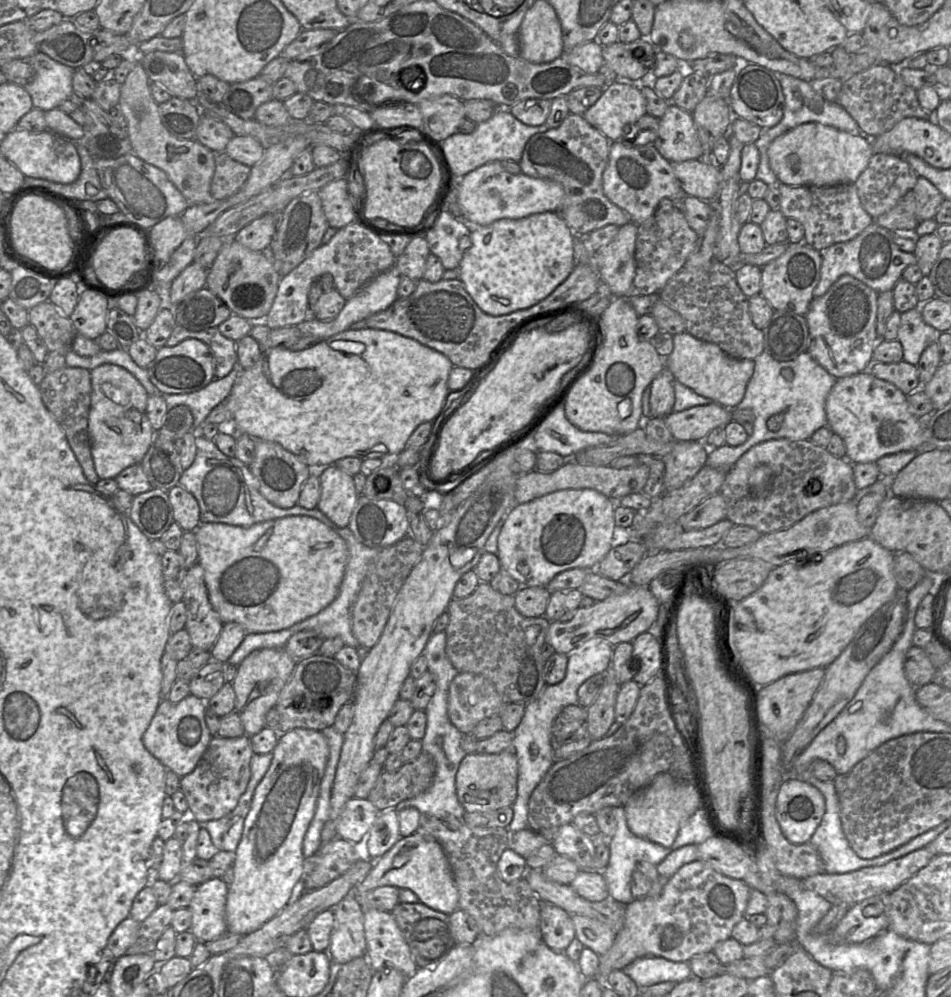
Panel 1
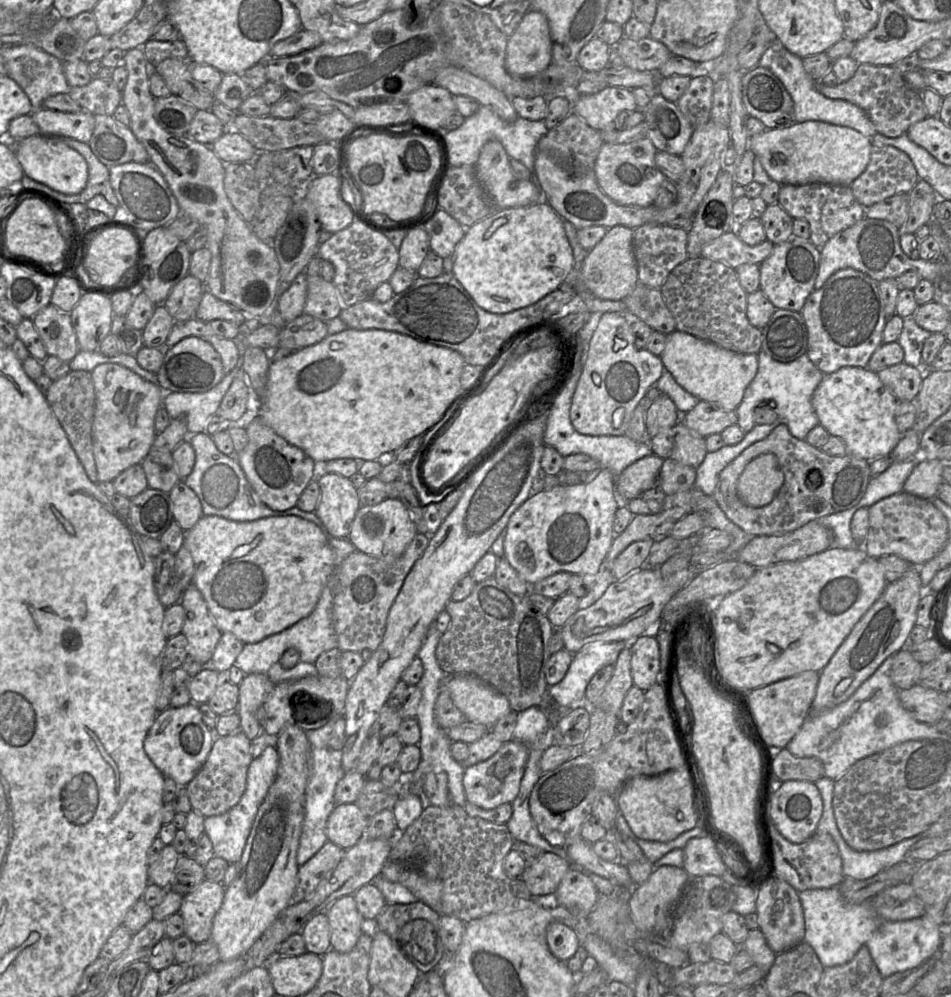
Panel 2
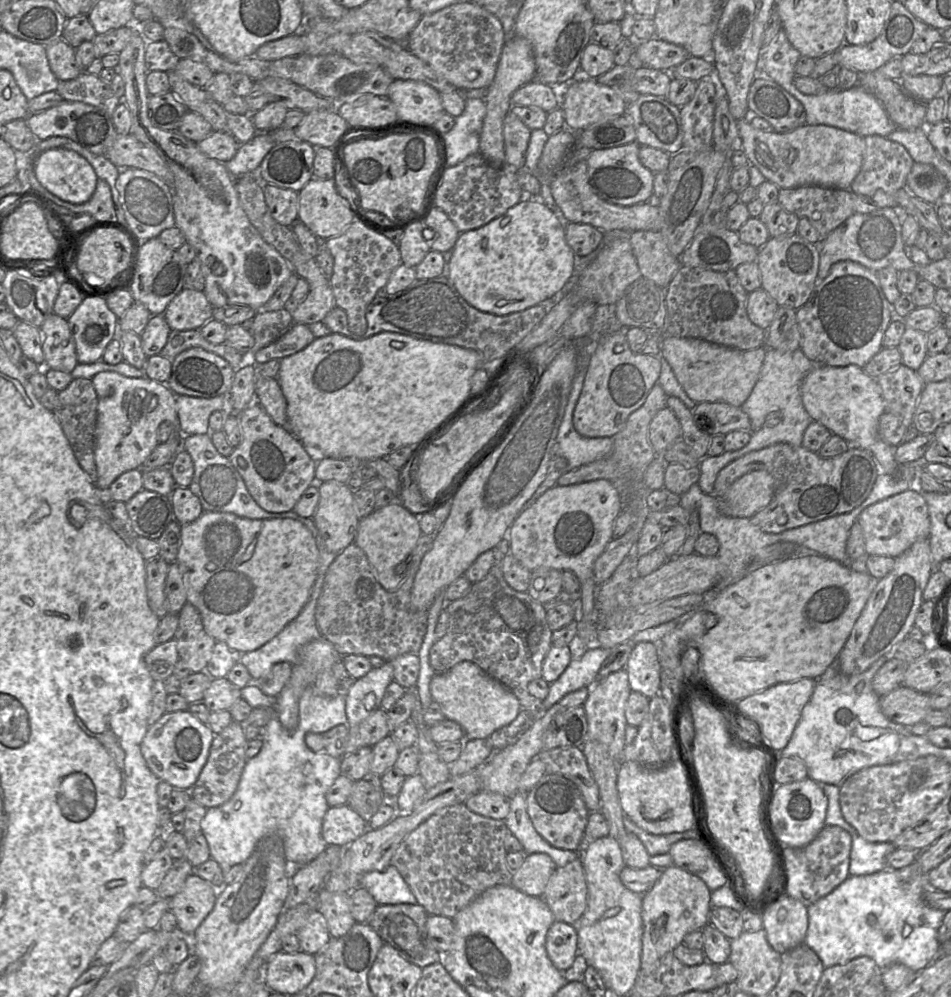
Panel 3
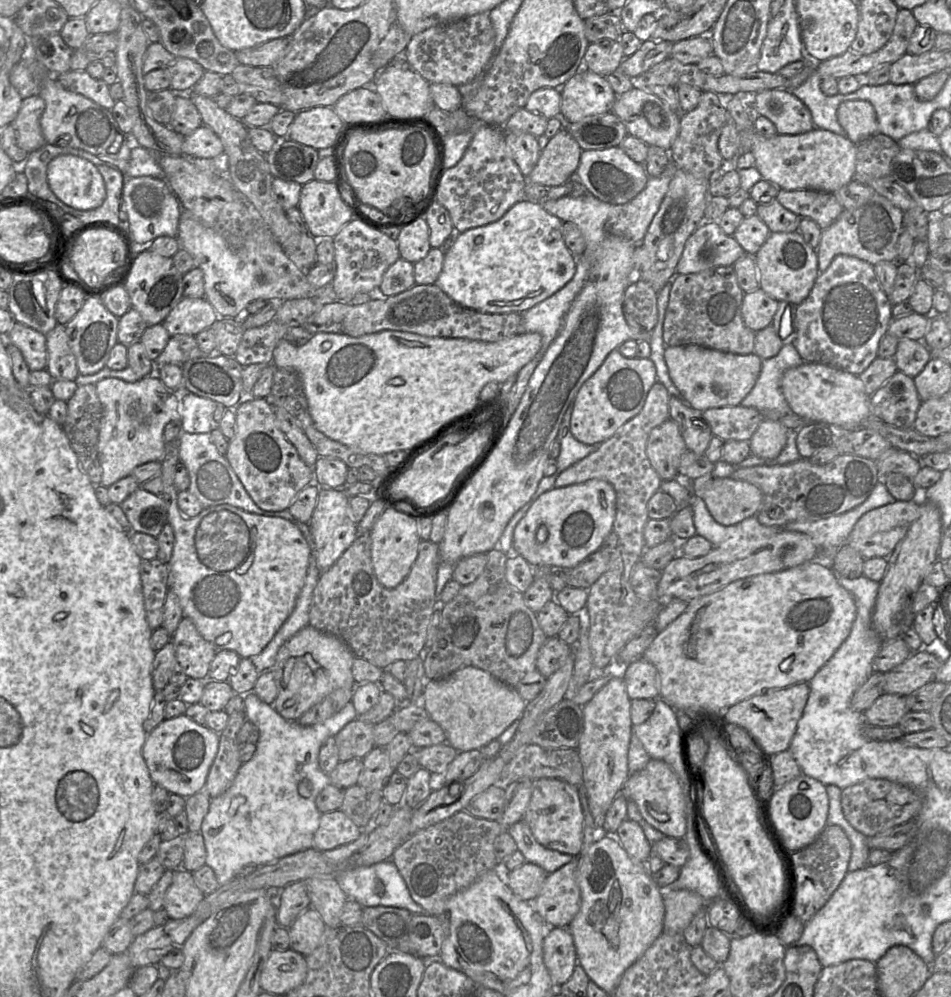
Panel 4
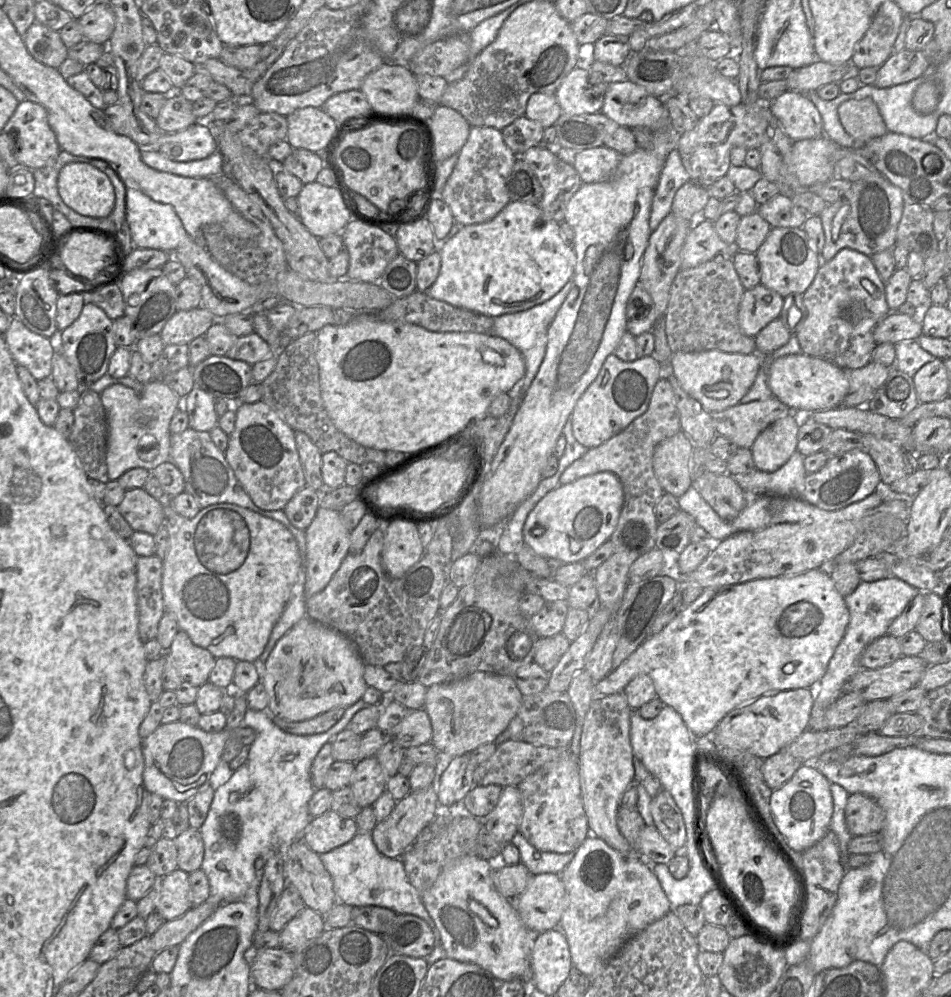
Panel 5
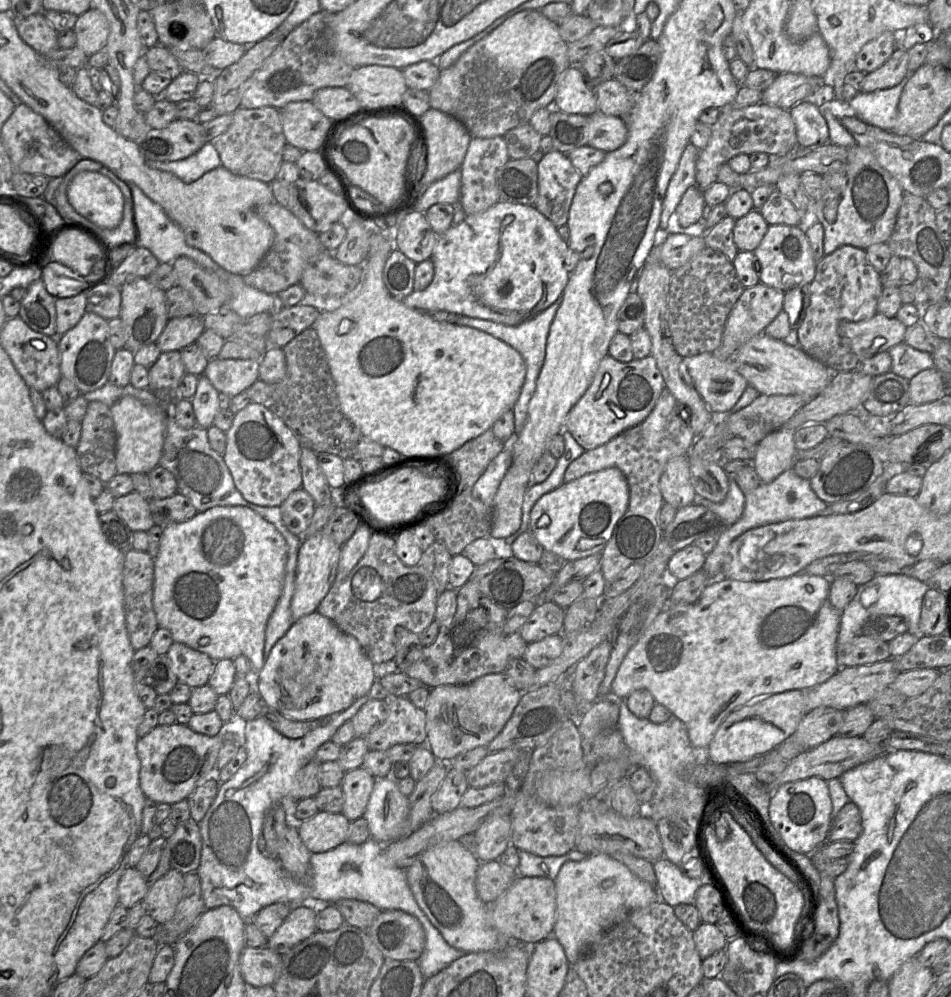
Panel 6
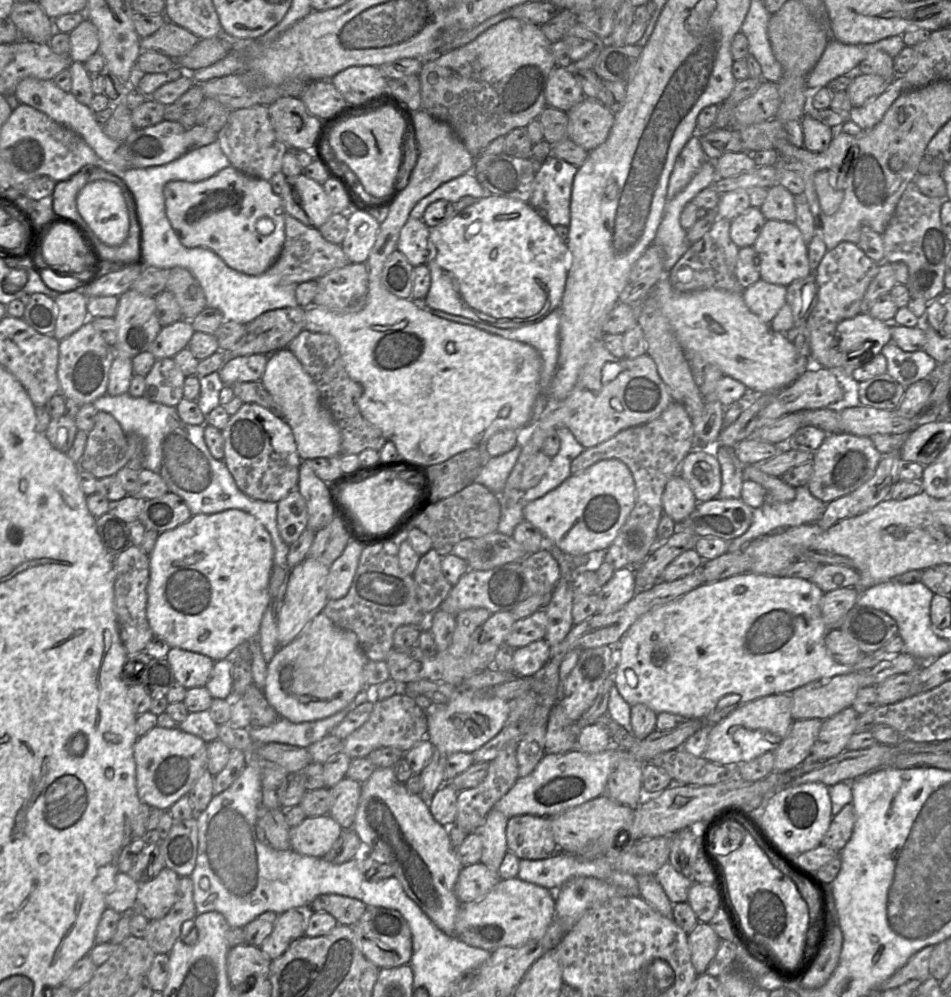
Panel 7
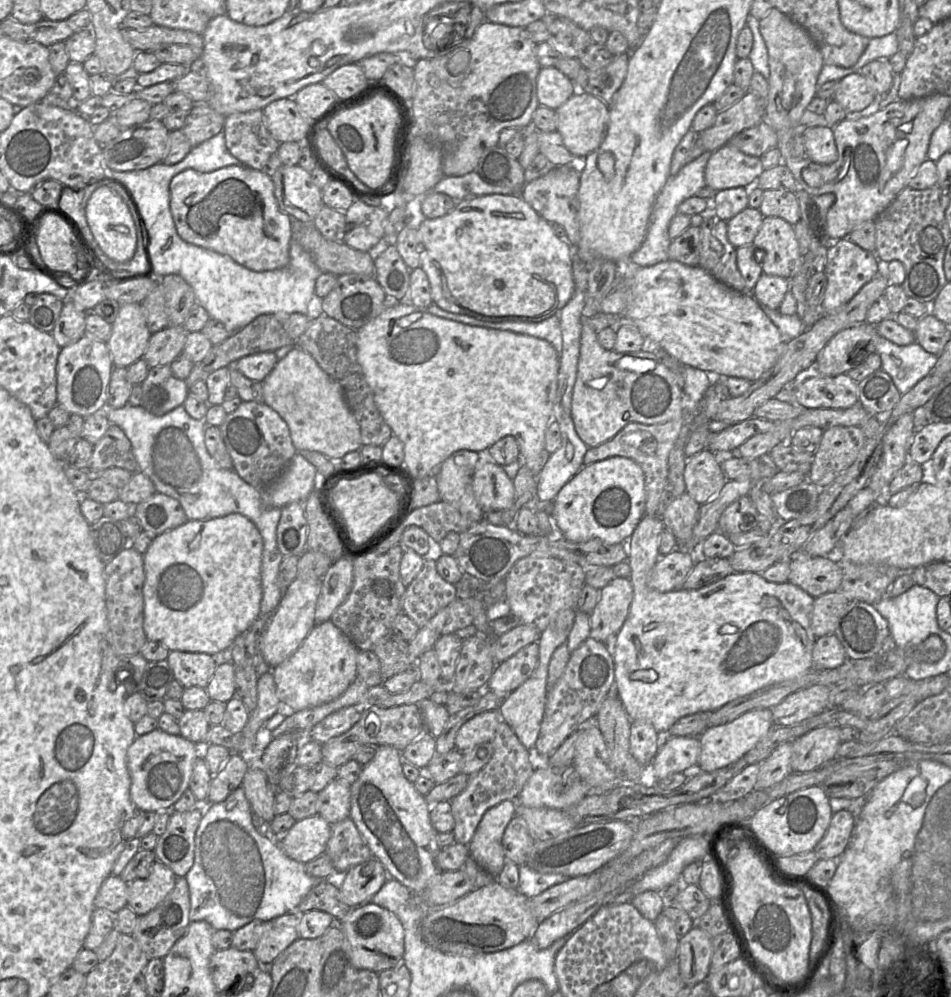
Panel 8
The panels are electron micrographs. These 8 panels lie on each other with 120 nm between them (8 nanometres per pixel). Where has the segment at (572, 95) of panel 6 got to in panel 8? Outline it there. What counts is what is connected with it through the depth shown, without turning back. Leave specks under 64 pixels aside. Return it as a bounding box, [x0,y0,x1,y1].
[536,66,578,110]

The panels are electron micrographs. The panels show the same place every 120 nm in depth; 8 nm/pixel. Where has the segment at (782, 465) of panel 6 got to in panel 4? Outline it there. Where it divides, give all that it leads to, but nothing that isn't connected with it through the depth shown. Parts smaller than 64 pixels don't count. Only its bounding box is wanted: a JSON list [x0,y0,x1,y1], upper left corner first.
[749,418,788,460]

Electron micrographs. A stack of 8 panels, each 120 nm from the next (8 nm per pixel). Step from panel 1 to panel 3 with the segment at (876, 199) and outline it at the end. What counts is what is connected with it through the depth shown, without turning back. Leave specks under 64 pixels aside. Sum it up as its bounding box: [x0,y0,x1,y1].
[849,135,915,195]

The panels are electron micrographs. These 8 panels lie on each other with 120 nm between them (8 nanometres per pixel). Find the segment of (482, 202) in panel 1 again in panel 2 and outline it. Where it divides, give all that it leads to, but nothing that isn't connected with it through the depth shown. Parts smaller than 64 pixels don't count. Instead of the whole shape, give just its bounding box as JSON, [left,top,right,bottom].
[475,140,546,210]

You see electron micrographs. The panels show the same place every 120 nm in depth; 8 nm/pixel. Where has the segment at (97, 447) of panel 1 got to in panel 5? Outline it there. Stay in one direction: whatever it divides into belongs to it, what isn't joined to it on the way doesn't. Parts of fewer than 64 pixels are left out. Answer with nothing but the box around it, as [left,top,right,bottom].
[100,380,183,481]

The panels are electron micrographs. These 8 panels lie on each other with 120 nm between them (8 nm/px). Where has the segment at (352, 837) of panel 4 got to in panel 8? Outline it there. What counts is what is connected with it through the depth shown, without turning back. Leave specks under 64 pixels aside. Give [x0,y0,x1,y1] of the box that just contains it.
[279,815,331,863]

